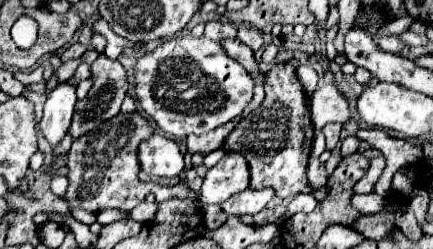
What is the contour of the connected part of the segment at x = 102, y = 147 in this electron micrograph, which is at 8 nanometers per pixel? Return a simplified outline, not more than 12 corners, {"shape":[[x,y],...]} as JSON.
{"shape":[[118,113],[72,143],[68,207],[130,211],[158,185],[136,149],[154,131]]}

